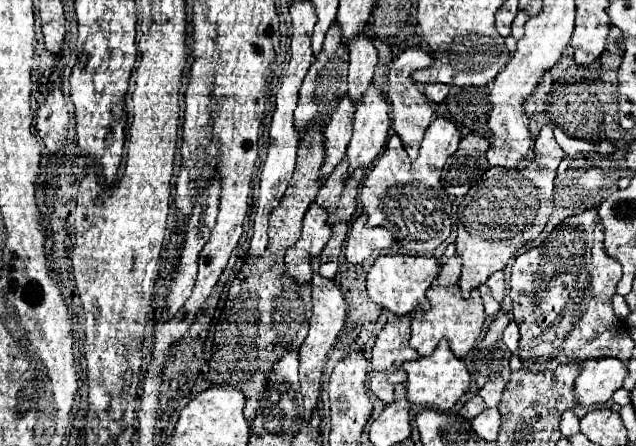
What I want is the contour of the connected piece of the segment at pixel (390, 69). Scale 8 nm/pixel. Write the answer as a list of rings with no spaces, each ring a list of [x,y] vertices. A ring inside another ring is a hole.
[[[407,48],[401,54],[397,54],[397,58],[389,60],[387,64],[377,64],[375,70],[375,86],[381,86],[389,106],[391,106],[391,122],[393,122],[393,130],[397,132],[397,136],[403,140],[403,146],[409,154],[411,160],[417,158],[419,146],[421,146],[421,138],[427,130],[427,126],[433,122],[433,106],[431,102],[425,98],[423,94],[423,86],[411,80],[411,72],[415,72],[417,68],[429,68],[433,64],[433,56],[425,50],[425,48]]]

